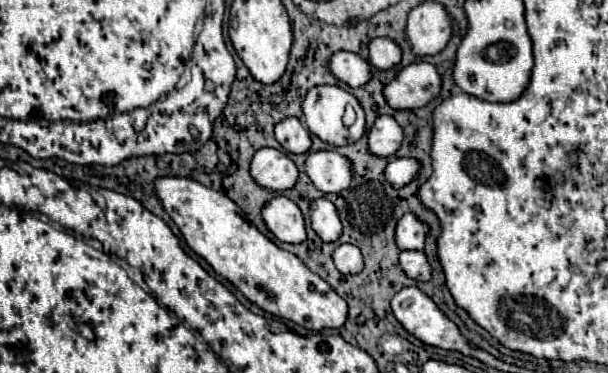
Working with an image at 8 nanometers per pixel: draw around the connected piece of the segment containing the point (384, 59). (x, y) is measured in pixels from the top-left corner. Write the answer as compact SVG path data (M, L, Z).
M386 37L372 39L368 45L368 61L376 69L390 69L392 65L400 63L400 47Z

